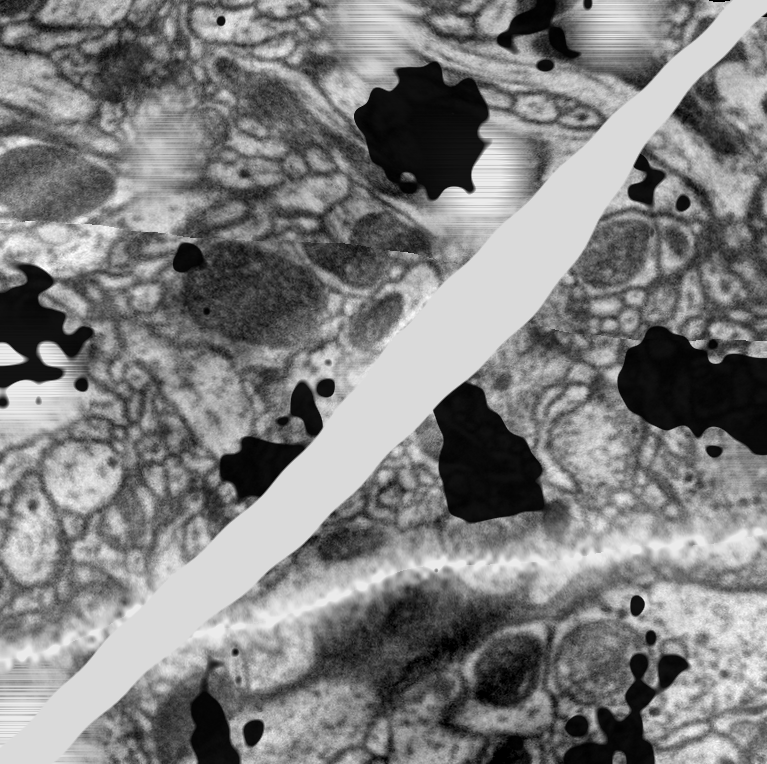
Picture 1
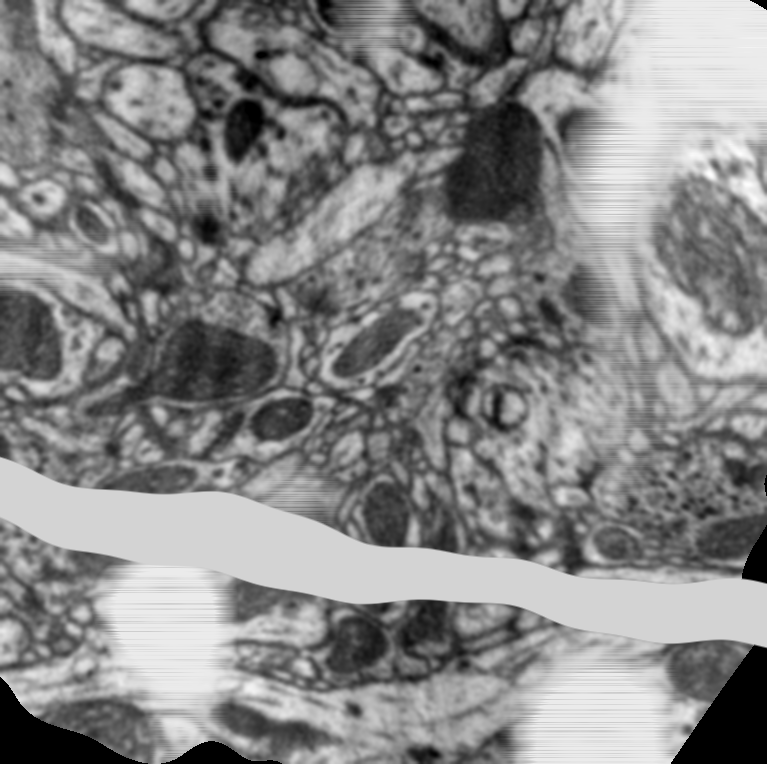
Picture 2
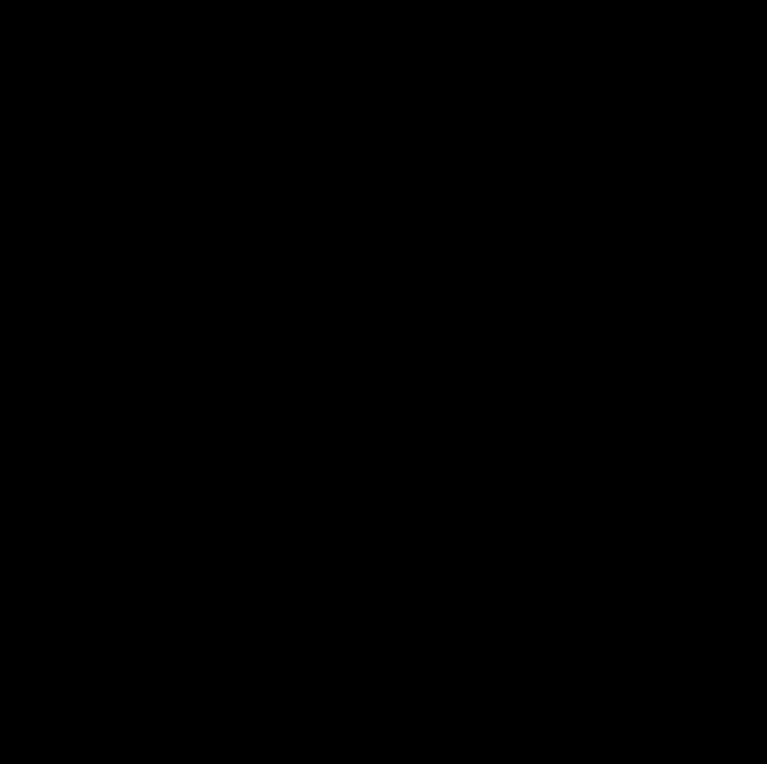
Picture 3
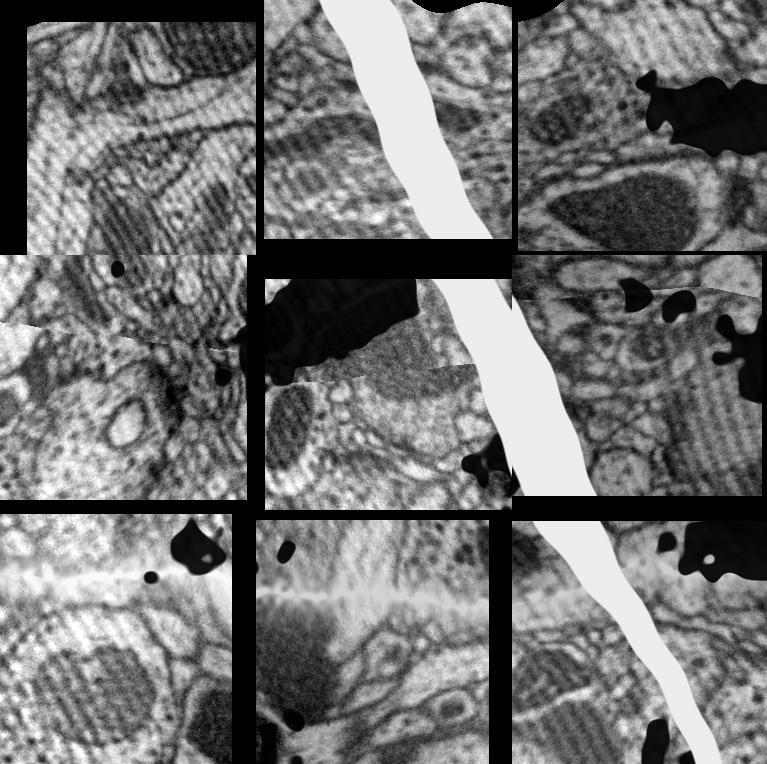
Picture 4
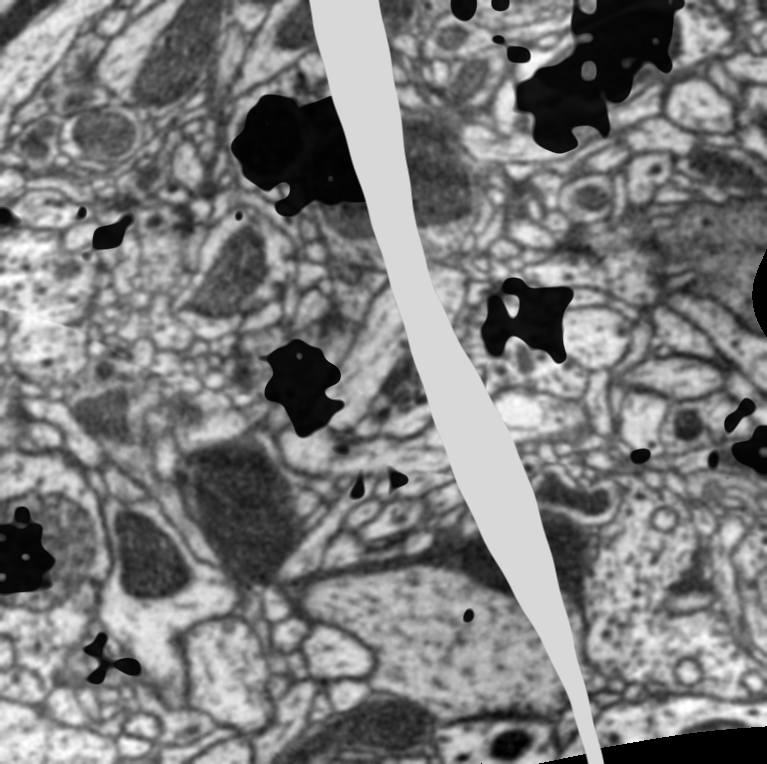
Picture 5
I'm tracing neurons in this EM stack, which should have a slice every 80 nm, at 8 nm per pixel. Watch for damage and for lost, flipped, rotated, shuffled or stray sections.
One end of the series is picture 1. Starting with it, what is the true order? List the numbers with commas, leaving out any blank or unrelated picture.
1, 5, 2, 4

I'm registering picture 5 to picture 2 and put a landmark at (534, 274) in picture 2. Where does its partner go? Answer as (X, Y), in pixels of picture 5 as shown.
(154, 406)

